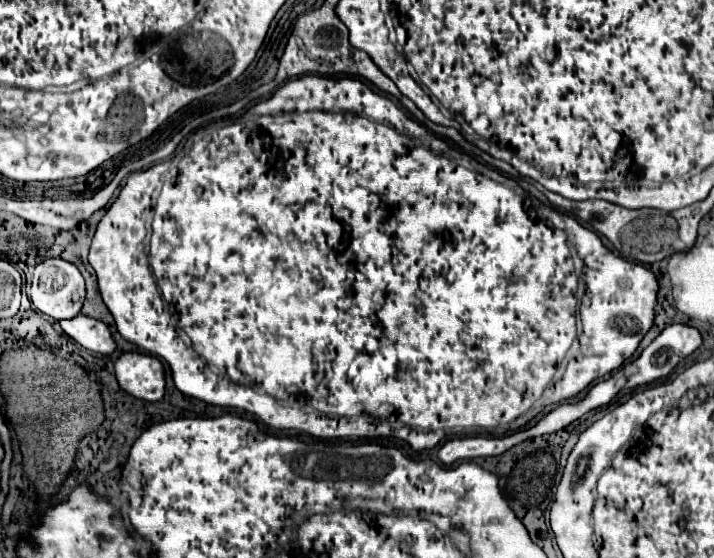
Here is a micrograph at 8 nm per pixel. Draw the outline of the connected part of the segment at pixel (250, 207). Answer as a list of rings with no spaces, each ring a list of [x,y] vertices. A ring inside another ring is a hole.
[[[306,74],[298,80],[286,82],[268,100],[262,100],[240,116],[240,122],[238,118],[230,118],[222,120],[220,124],[208,124],[204,136],[192,144],[190,152],[172,172],[166,172],[166,162],[148,170],[132,172],[126,184],[120,188],[114,204],[98,222],[88,258],[95,270],[102,300],[112,312],[118,332],[128,342],[168,362],[176,388],[186,396],[216,406],[242,408],[256,414],[267,427],[277,430],[308,432],[313,437],[326,440],[396,436],[406,440],[414,450],[434,448],[444,440],[444,436],[450,436],[452,428],[483,428],[498,436],[515,431],[511,429],[514,420],[526,414],[542,396],[542,406],[556,404],[580,394],[594,380],[604,378],[622,366],[622,362],[636,352],[640,340],[654,322],[658,292],[656,276],[642,264],[630,264],[628,260],[612,254],[596,232],[580,226],[568,214],[562,216],[566,224],[564,230],[550,228],[546,218],[530,210],[520,194],[456,164],[454,160],[446,158],[444,152],[436,152],[436,148],[450,146],[442,138],[424,130],[420,124],[412,122],[392,100],[372,92],[366,84],[348,76],[322,78]],[[568,242],[584,260],[582,280],[586,282],[586,294],[580,302],[580,356],[566,366],[564,378],[559,380],[553,379],[556,366],[576,340],[578,276],[572,266]]]

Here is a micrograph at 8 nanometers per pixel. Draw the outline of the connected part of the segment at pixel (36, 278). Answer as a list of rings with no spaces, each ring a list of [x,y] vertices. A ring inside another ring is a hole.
[[[46,258],[36,266],[34,276],[32,276],[32,284],[30,284],[30,300],[42,314],[46,314],[54,320],[74,318],[80,314],[84,298],[86,298],[84,278],[74,264],[70,264],[62,258]]]

